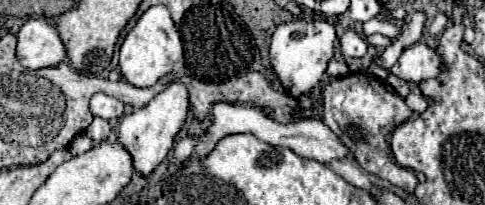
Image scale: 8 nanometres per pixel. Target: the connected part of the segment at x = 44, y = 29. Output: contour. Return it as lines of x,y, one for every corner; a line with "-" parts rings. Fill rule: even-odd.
42,18
26,20
20,26
16,38
16,58
26,68
48,68
58,66
62,60
66,60
66,48
56,28

